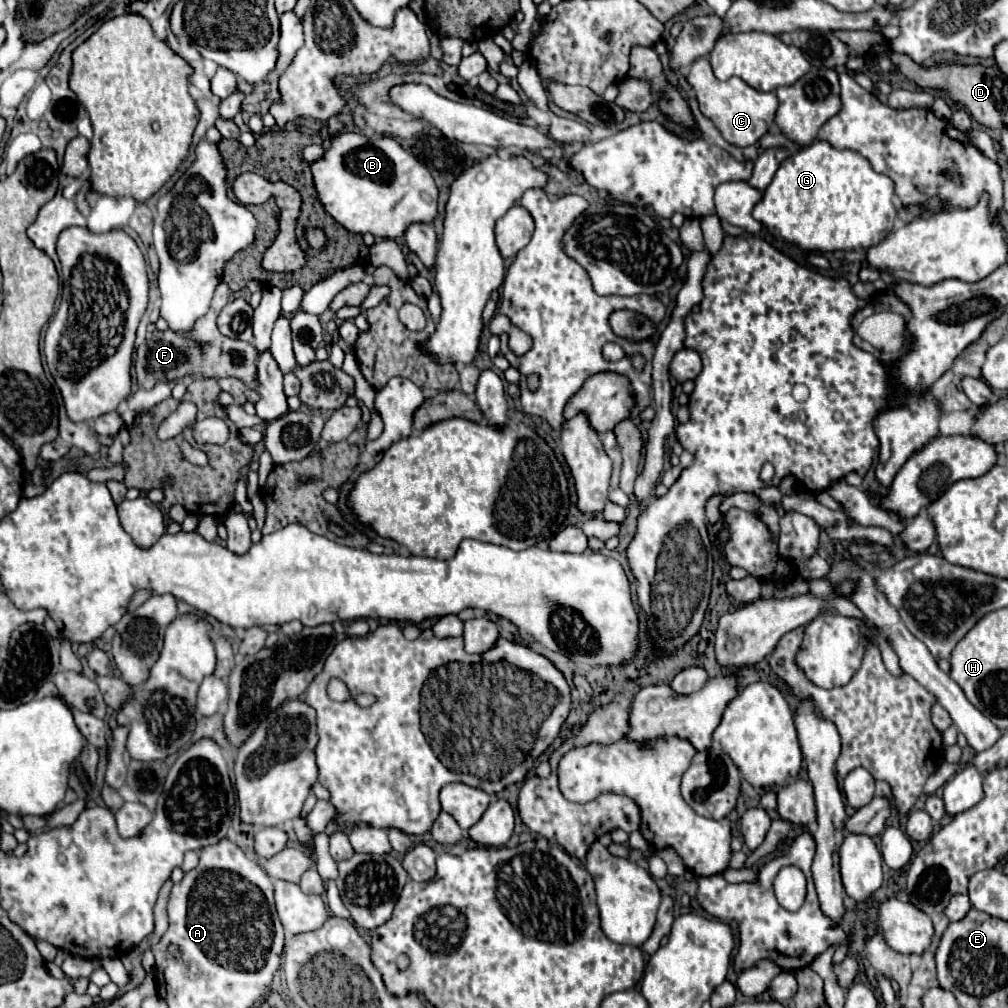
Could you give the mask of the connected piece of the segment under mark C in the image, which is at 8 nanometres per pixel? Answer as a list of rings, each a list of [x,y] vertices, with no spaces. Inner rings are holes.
[[[700,57],[694,61],[694,65],[690,65],[686,81],[696,91],[700,111],[708,119],[712,119],[712,123],[718,127],[718,131],[724,135],[724,139],[732,145],[738,145],[738,147],[754,145],[774,123],[774,113],[778,109],[776,95],[756,91],[750,85],[746,85],[740,77],[730,77],[728,81],[718,81],[712,73],[708,57]]]

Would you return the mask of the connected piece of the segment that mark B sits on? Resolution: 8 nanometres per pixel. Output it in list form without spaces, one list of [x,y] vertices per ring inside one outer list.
[[[346,131],[332,139],[330,149],[326,149],[320,161],[312,163],[312,177],[324,209],[352,233],[372,233],[384,239],[402,239],[404,231],[412,223],[432,223],[438,215],[438,189],[432,175],[428,175],[428,169],[414,155],[406,153],[392,137],[366,137],[358,131]]]

